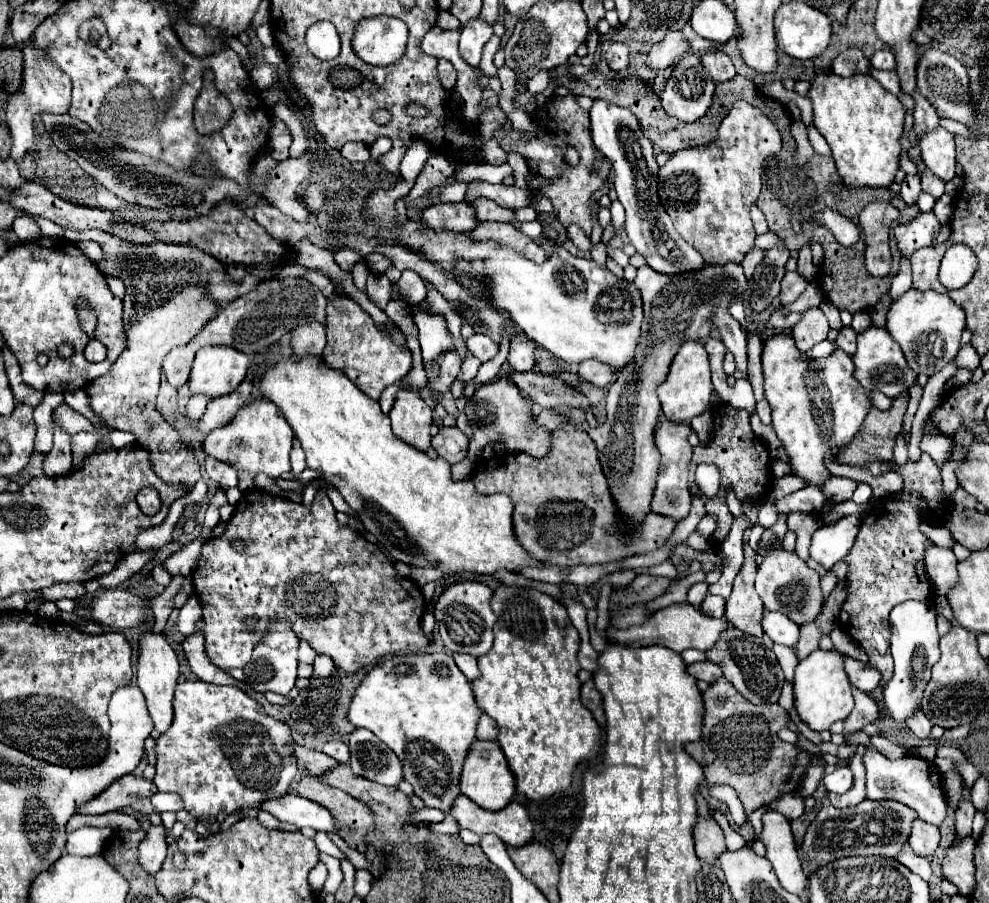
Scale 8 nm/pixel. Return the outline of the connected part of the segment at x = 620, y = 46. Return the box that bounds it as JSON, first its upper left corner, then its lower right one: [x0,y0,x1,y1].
[604,42,628,72]

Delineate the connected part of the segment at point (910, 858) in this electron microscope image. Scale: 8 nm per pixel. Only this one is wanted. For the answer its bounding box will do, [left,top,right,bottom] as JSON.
[895,851,932,881]

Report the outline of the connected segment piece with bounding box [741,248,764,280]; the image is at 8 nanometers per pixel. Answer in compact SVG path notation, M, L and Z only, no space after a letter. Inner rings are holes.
M753 248L744 258L743 262L741 263L744 274L748 280L753 278L754 271L758 262L762 260L764 257L764 250L760 248Z

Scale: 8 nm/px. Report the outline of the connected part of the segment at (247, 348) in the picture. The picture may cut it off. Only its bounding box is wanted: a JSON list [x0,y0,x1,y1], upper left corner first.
[162,278,326,388]

